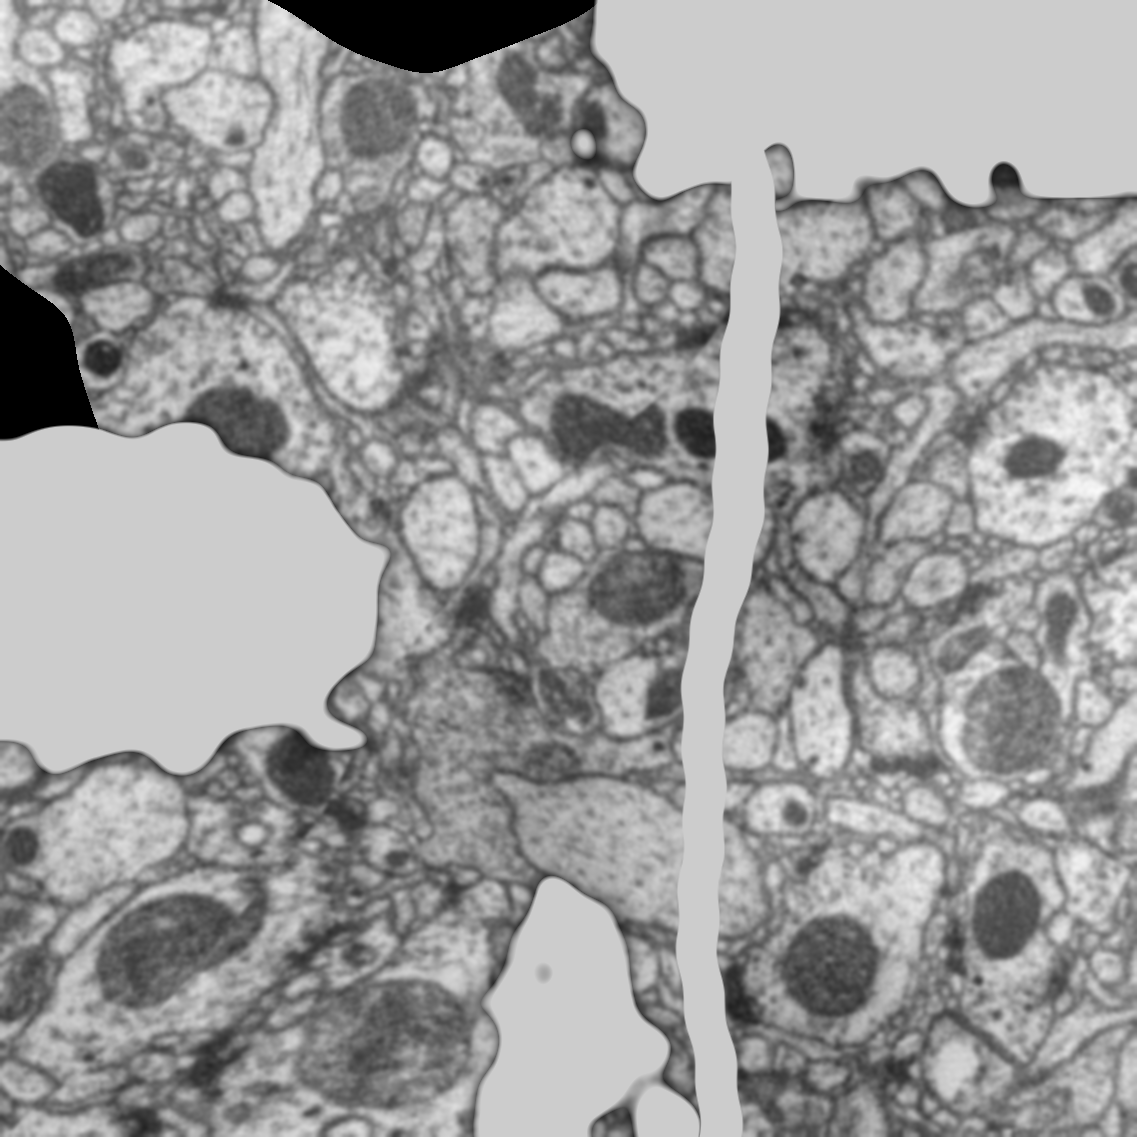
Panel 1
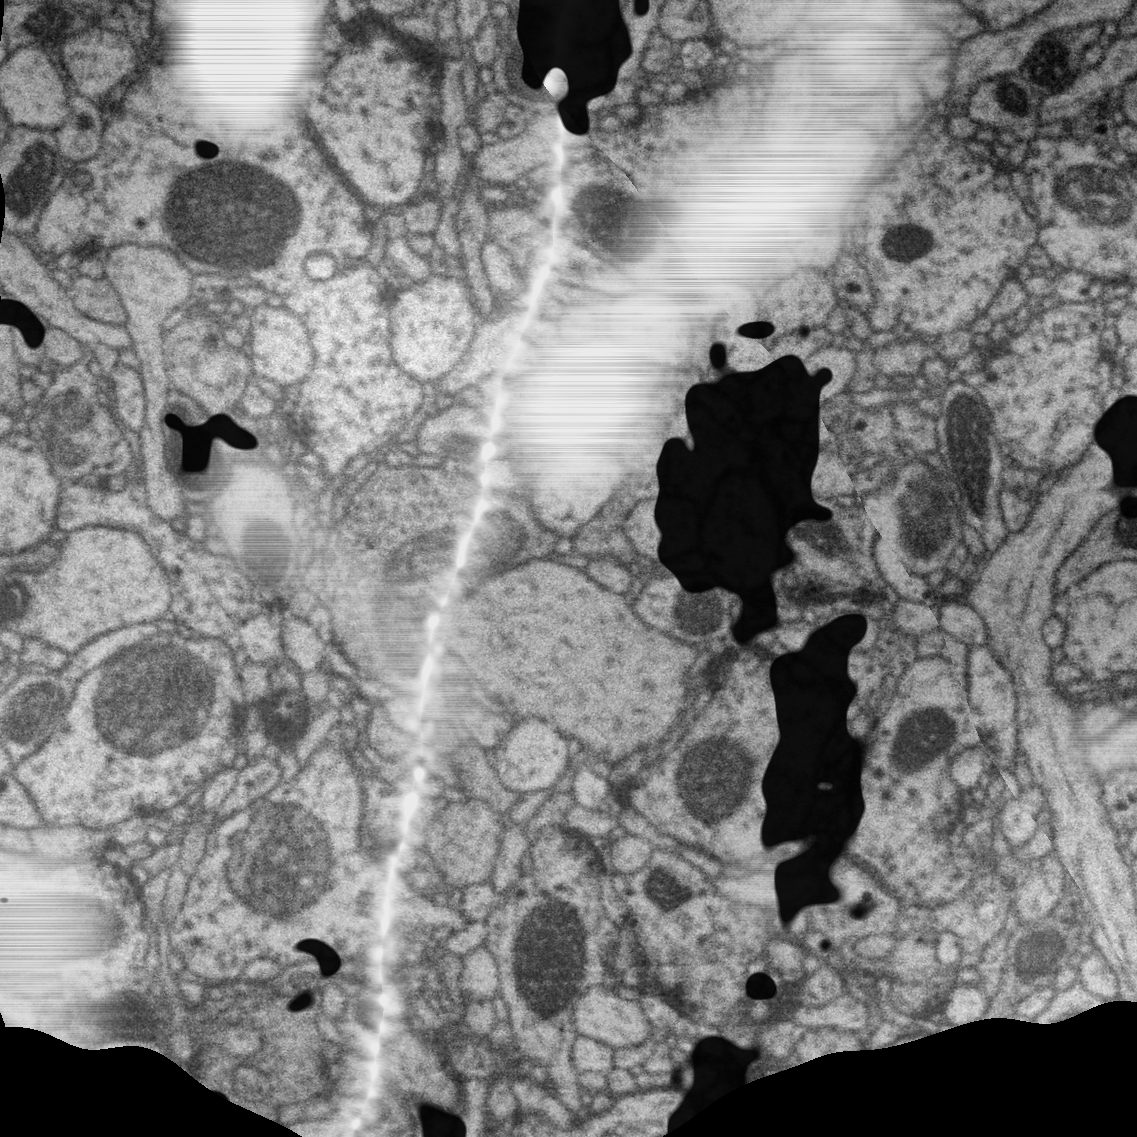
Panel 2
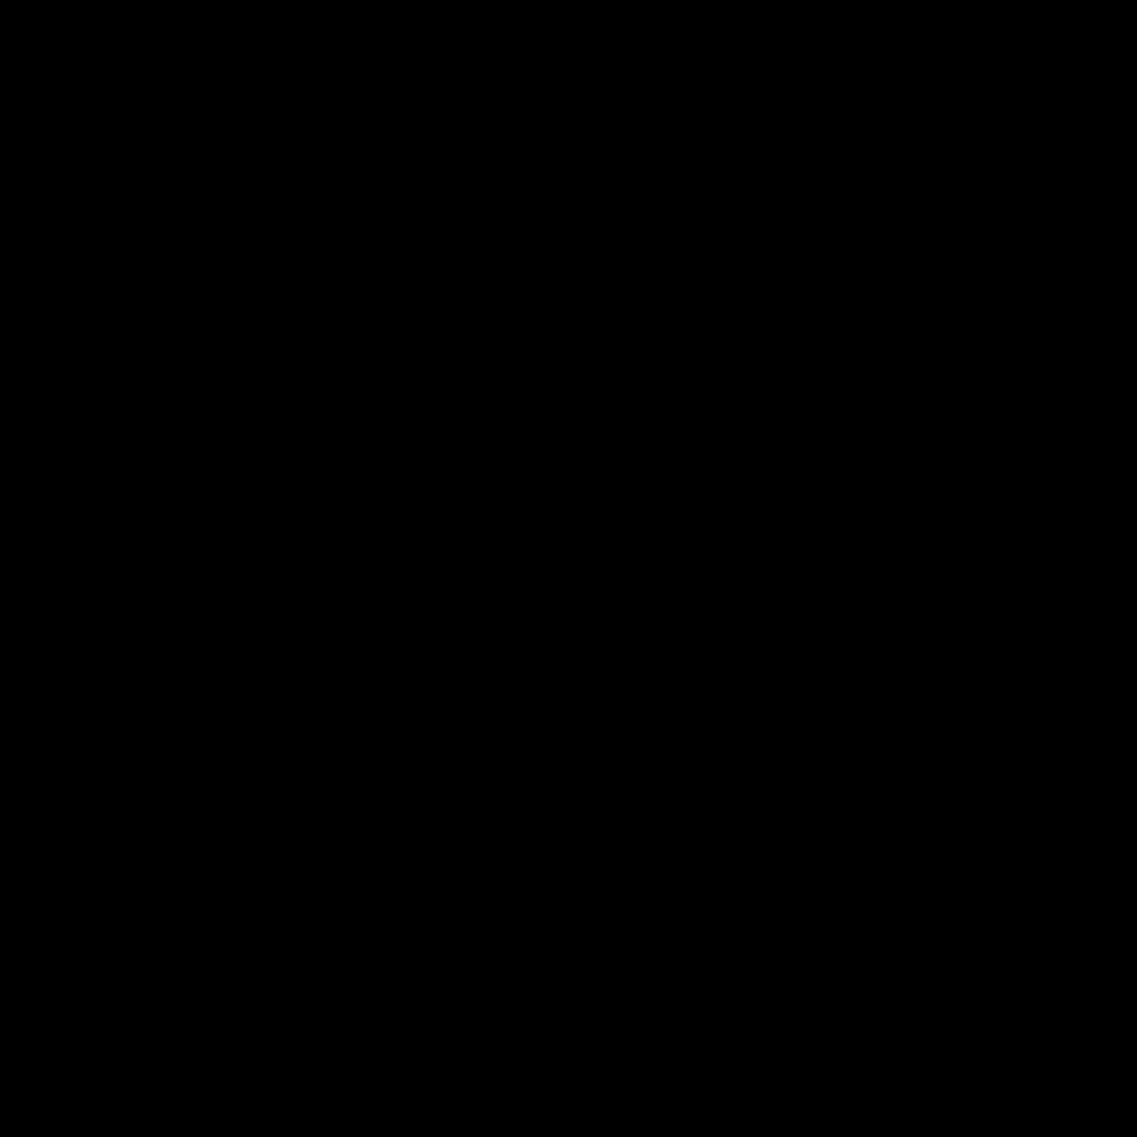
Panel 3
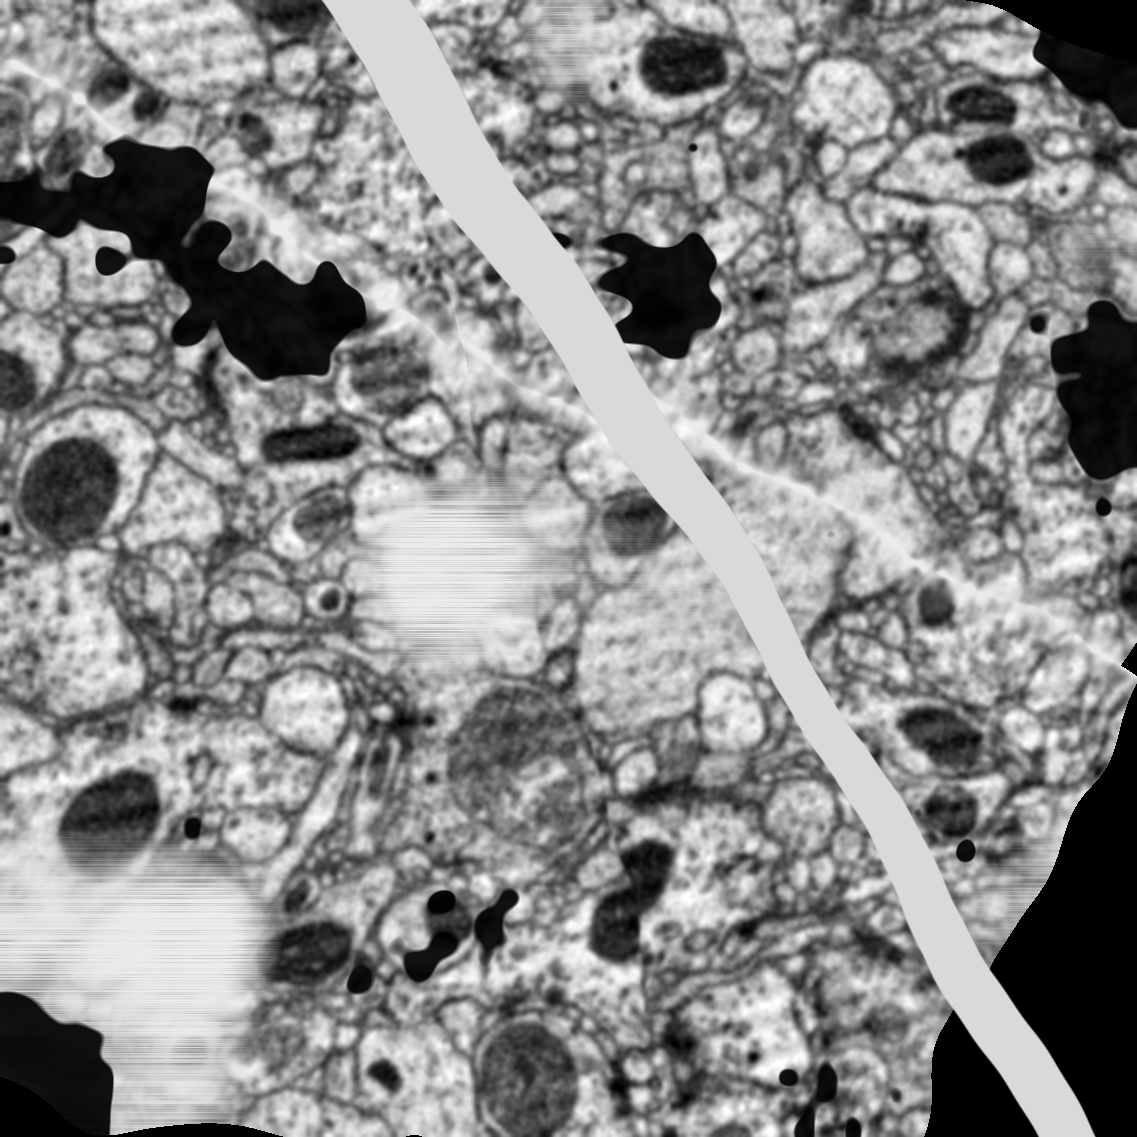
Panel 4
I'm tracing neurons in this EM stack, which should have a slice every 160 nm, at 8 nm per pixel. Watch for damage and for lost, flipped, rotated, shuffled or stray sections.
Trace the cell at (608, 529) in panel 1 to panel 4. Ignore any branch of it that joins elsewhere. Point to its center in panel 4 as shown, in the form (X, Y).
(360, 576)

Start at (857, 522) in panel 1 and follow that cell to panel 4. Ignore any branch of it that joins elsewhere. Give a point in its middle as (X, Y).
(428, 428)

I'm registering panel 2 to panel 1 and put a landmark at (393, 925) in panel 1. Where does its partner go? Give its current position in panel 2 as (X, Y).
(289, 735)

